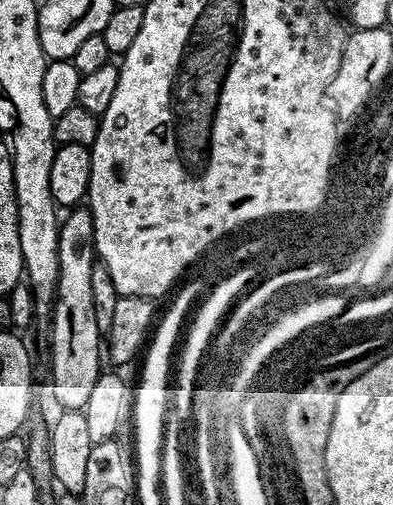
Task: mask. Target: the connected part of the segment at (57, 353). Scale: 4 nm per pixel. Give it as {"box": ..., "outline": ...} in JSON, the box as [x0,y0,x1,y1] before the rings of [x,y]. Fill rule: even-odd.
{"box":[51,207,101,410],"outline":[[[75,207],[62,218],[59,227],[59,278],[55,310],[51,312],[51,389],[64,410],[82,410],[89,403],[93,383],[101,372],[101,334],[93,319],[93,263],[97,259],[95,232],[90,208]]]}

